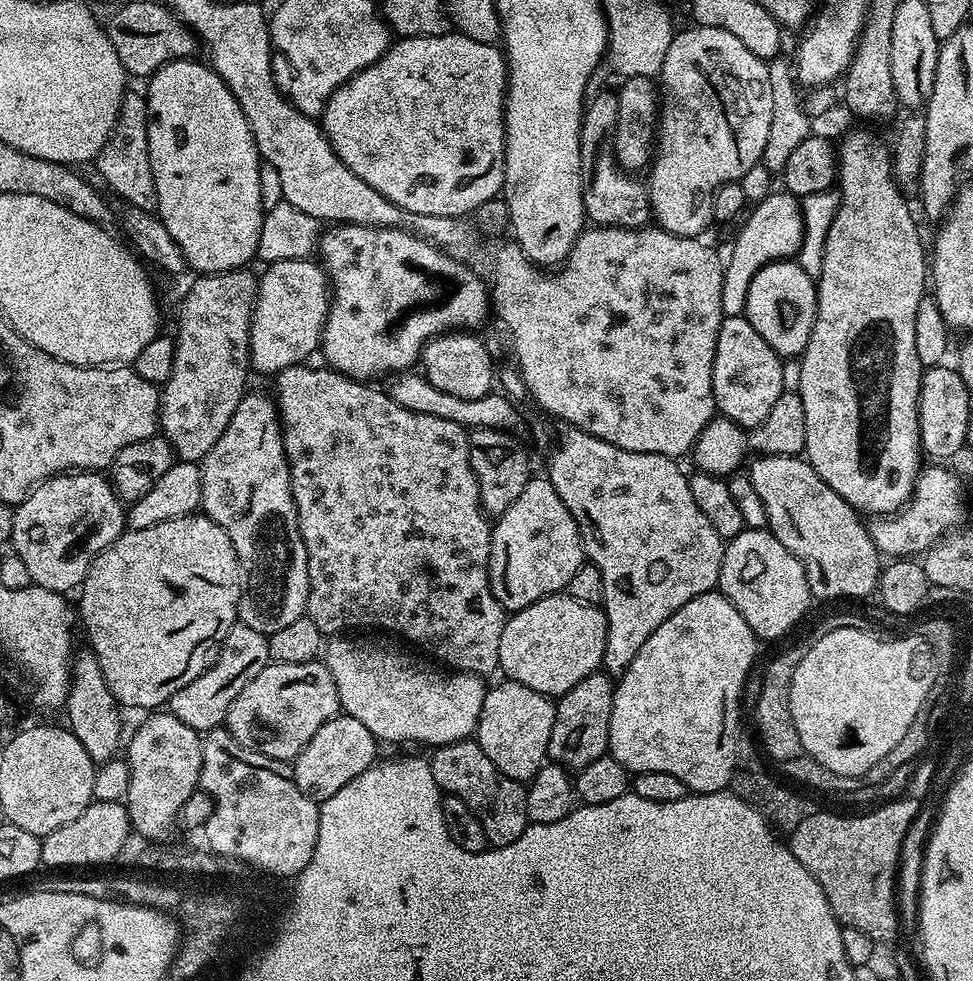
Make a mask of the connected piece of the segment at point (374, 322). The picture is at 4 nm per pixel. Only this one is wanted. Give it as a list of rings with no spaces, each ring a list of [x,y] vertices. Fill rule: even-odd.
[[[336,224],[319,237],[318,260],[330,281],[330,303],[328,317],[324,323],[324,336],[320,339],[320,348],[326,359],[327,367],[341,372],[343,376],[349,376],[351,380],[361,382],[371,381],[371,376],[391,377],[393,374],[403,374],[413,367],[412,364],[421,359],[422,349],[434,336],[443,336],[444,333],[453,330],[472,330],[475,324],[484,320],[484,315],[490,312],[490,288],[482,279],[481,273],[475,267],[469,266],[463,260],[457,260],[449,256],[443,248],[437,248],[431,240],[425,240],[423,236],[417,236],[415,232],[407,228],[371,228],[365,224]]]

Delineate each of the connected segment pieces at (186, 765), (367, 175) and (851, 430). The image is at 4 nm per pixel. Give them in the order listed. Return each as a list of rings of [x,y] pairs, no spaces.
[[[156,710],[145,716],[148,717],[137,726],[136,733],[126,740],[126,759],[130,774],[126,807],[135,835],[140,835],[140,838],[148,842],[168,842],[173,839],[172,831],[178,828],[180,811],[186,798],[190,798],[190,794],[200,788],[202,736],[186,726],[186,722],[178,722],[178,718],[174,718],[167,710]]]
[[[449,30],[445,36],[406,36],[397,39],[389,48],[384,51],[384,56],[378,58],[370,66],[366,66],[360,72],[355,72],[349,80],[338,90],[334,90],[332,97],[326,102],[322,113],[322,127],[324,137],[330,142],[330,146],[334,150],[334,154],[338,154],[338,158],[342,158],[342,162],[346,162],[346,166],[350,166],[350,170],[354,170],[354,174],[358,174],[358,178],[362,178],[362,182],[366,182],[366,186],[374,186],[374,190],[378,190],[378,194],[382,194],[390,202],[394,202],[402,210],[413,212],[414,214],[430,214],[431,216],[459,216],[467,217],[467,212],[475,213],[488,200],[497,199],[501,195],[504,186],[504,94],[508,90],[508,62],[507,59],[496,44],[487,44],[486,42],[474,42],[474,38],[463,36],[461,32]]]
[[[852,132],[845,138],[841,144],[838,144],[838,191],[840,194],[840,205],[838,206],[838,214],[834,214],[834,222],[830,222],[830,230],[826,234],[826,250],[822,254],[822,270],[816,280],[816,321],[814,322],[814,330],[806,337],[808,344],[804,348],[804,356],[799,357],[800,362],[800,386],[798,395],[802,402],[802,410],[806,414],[806,442],[804,443],[803,455],[806,457],[808,463],[814,466],[814,470],[822,478],[822,482],[826,482],[826,486],[830,486],[830,490],[834,490],[846,503],[855,508],[860,514],[869,512],[869,517],[875,518],[878,516],[886,516],[893,512],[900,511],[901,508],[907,504],[908,499],[912,497],[912,491],[916,489],[916,477],[922,471],[922,449],[920,446],[920,423],[918,422],[918,398],[920,397],[920,378],[922,375],[922,366],[918,362],[918,349],[914,346],[914,314],[918,314],[918,302],[926,299],[926,281],[930,276],[930,268],[926,263],[926,240],[920,237],[920,228],[916,225],[916,216],[912,213],[912,208],[908,205],[908,200],[905,193],[902,191],[899,184],[896,182],[896,176],[892,173],[892,154],[889,145],[883,144],[878,137],[872,132]]]

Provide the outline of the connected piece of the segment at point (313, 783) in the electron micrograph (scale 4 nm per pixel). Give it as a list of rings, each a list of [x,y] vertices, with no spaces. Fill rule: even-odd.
[[[338,714],[326,722],[326,726],[318,729],[318,734],[314,734],[314,738],[310,738],[310,742],[306,742],[303,750],[296,755],[290,768],[291,778],[298,790],[306,794],[306,798],[317,802],[334,798],[334,794],[338,794],[346,782],[354,782],[358,774],[377,763],[376,747],[376,737],[370,734],[370,730],[366,730],[366,726],[362,726],[362,722],[358,722],[358,718]]]

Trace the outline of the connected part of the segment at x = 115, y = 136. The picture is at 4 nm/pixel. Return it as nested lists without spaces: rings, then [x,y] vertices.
[[[132,90],[125,91],[116,124],[109,134],[108,141],[94,159],[94,168],[100,173],[105,185],[117,192],[115,195],[119,199],[130,202],[147,212],[155,213],[156,191],[148,153],[148,102],[141,93],[139,96]]]

